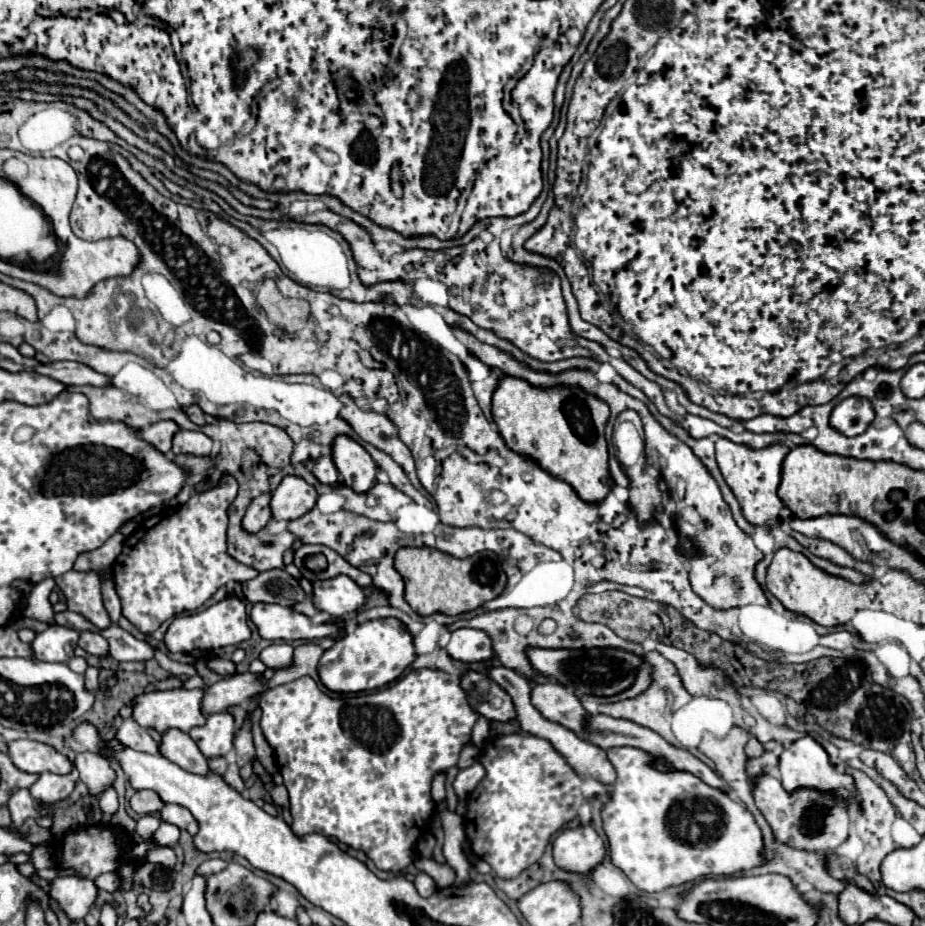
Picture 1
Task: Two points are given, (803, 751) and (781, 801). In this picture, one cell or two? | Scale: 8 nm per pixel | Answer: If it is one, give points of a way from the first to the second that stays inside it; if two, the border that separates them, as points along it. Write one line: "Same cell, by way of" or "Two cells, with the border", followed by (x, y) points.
Two cells, with the border (777, 774), (779, 774), (783, 788), (788, 793), (793, 793), (801, 788), (834, 793), (839, 800), (848, 805)

